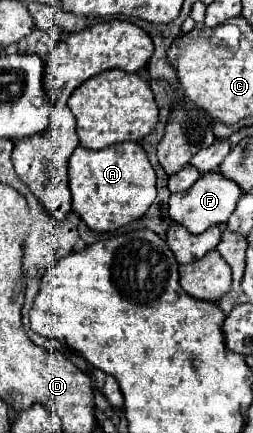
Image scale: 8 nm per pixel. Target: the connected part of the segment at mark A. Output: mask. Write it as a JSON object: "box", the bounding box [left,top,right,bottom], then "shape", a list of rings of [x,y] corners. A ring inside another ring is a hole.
{"box":[68,143,156,231],"shape":[[[114,143],[104,149],[76,147],[68,161],[72,209],[94,231],[114,231],[142,217],[156,199],[156,173],[140,143]]]}

